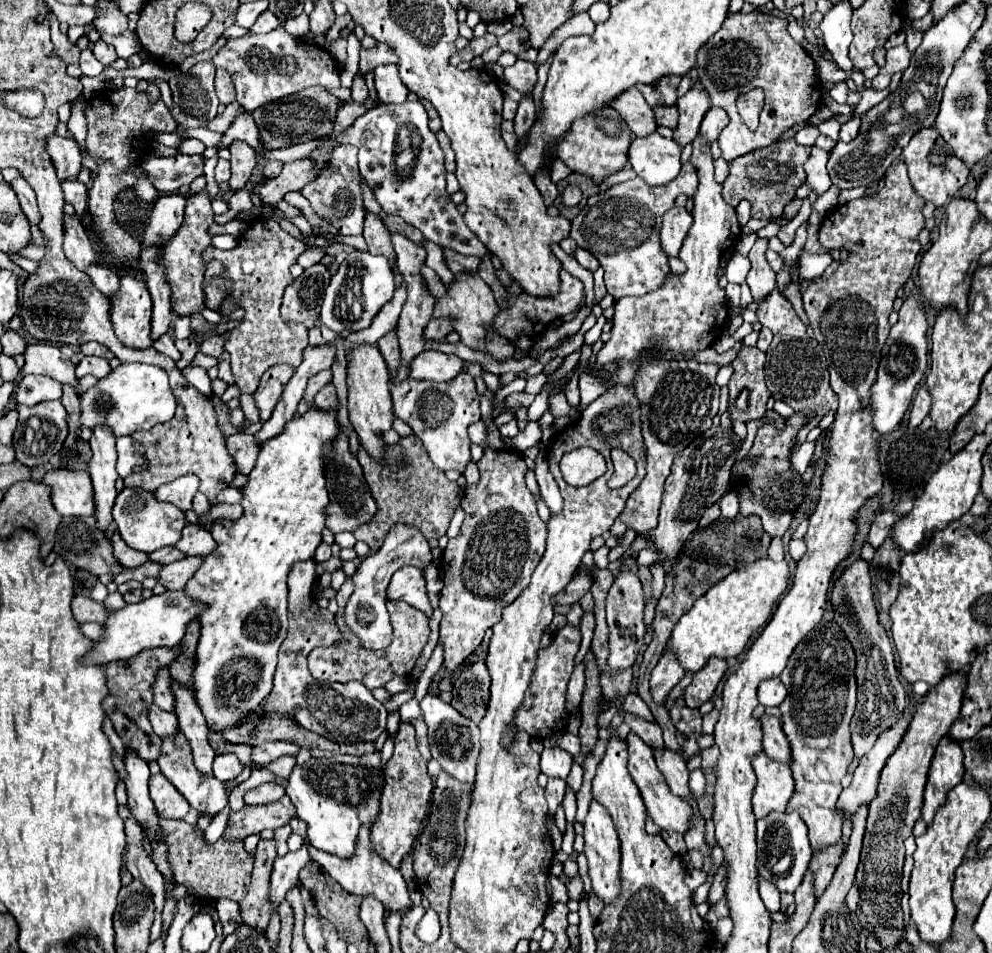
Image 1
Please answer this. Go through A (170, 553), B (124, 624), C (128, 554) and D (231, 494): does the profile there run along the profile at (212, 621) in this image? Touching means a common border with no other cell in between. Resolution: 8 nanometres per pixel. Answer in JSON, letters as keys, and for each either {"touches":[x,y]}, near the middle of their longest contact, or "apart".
{"A":"apart","B":{"touches":[197,601]},"C":"apart","D":{"touches":[242,496]}}

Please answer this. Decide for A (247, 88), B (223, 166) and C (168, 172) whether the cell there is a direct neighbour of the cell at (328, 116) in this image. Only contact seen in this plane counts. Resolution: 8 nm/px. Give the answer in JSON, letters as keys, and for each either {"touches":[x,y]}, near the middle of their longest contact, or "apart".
{"A":{"touches":[289,94]},"B":"apart","C":"apart"}

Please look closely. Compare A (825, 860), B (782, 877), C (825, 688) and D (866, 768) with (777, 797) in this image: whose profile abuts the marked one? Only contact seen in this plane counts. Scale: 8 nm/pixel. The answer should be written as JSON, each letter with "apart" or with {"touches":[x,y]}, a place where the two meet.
{"A":"apart","B":{"touches":[769,813]},"C":{"touches":[794,786]},"D":"apart"}

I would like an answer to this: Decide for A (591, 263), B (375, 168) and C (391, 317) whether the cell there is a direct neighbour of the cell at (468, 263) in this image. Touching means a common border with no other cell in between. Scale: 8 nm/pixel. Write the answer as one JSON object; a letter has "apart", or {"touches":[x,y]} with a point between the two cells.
{"A":"apart","B":{"touches":[462,254]},"C":"apart"}

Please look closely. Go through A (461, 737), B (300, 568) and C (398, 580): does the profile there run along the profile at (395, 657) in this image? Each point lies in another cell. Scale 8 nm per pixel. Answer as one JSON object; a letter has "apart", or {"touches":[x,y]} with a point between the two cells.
{"A":"apart","B":{"touches":[322,646]},"C":{"touches":[410,604]}}

